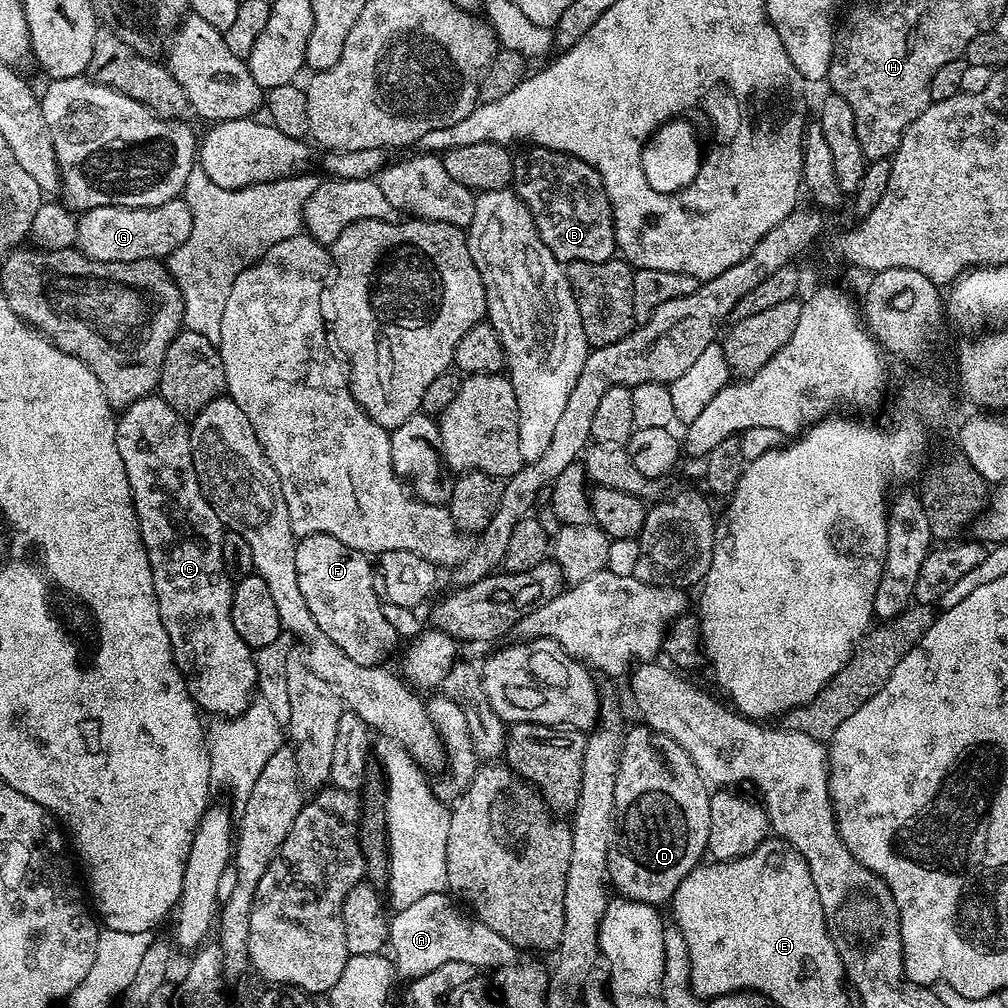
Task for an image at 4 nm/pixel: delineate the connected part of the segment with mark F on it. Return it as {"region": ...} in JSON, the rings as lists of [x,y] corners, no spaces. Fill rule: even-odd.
{"region":[[[314,534],[297,539],[294,566],[298,569],[298,590],[302,590],[302,598],[306,598],[306,606],[310,606],[310,614],[314,614],[314,622],[318,622],[318,630],[346,654],[346,658],[354,658],[362,666],[383,665],[384,659],[396,648],[398,637],[394,626],[386,622],[384,604],[381,593],[374,590],[374,578],[377,573],[367,555],[343,542],[338,538],[330,538],[330,534]]]}

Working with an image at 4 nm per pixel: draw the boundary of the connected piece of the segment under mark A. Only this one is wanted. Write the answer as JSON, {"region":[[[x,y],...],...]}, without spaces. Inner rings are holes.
{"region":[[[444,892],[426,894],[426,898],[418,898],[418,902],[399,909],[396,916],[389,919],[390,952],[394,957],[395,971],[401,977],[425,976],[446,962],[470,964],[476,970],[495,970],[506,964],[517,963],[518,950],[513,944],[506,942],[502,934],[490,930],[490,926],[473,918],[467,911],[459,912],[451,899],[453,897]]]}

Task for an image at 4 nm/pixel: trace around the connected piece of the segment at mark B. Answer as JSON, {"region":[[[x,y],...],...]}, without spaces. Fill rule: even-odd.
{"region":[[[528,146],[521,156],[517,155],[512,161],[512,182],[511,187],[514,189],[516,196],[526,206],[526,210],[530,210],[530,214],[534,218],[534,226],[538,226],[538,234],[542,238],[542,242],[546,242],[546,246],[550,250],[550,254],[554,254],[554,258],[558,258],[561,264],[567,266],[573,264],[575,260],[578,262],[606,262],[613,259],[617,255],[616,247],[616,231],[614,230],[614,218],[612,217],[612,207],[610,206],[610,198],[604,189],[604,183],[599,174],[591,168],[586,162],[582,162],[576,156],[571,156],[565,152],[558,150],[550,150],[549,148],[537,148]]]}

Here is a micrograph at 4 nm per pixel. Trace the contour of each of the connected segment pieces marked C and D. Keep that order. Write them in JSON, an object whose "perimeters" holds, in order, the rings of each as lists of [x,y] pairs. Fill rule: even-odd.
{"perimeters":[[[[160,395],[143,396],[138,398],[138,402],[129,404],[127,408],[119,413],[116,422],[118,454],[122,454],[122,462],[126,466],[126,478],[130,482],[132,501],[136,507],[136,517],[142,534],[142,542],[146,546],[146,554],[150,558],[150,570],[154,578],[154,594],[158,598],[158,614],[162,614],[162,626],[166,626],[166,634],[170,638],[172,661],[176,663],[176,668],[184,678],[184,685],[188,687],[188,693],[191,694],[192,701],[196,703],[197,709],[201,713],[213,712],[211,715],[216,718],[243,716],[248,706],[252,704],[256,692],[256,657],[253,649],[248,648],[246,642],[242,642],[242,638],[238,638],[238,630],[234,630],[234,622],[232,621],[232,590],[234,584],[224,573],[224,567],[222,566],[222,538],[226,529],[221,524],[218,514],[214,514],[210,502],[200,490],[200,483],[196,477],[194,462],[190,454],[188,426],[189,421],[173,410]]],[[[647,726],[639,727],[629,727],[624,733],[624,748],[614,787],[616,828],[609,850],[607,879],[623,899],[661,906],[669,903],[682,878],[691,874],[705,855],[710,834],[710,788],[700,777],[690,754],[686,754],[674,738],[666,738],[666,734]]]]}

